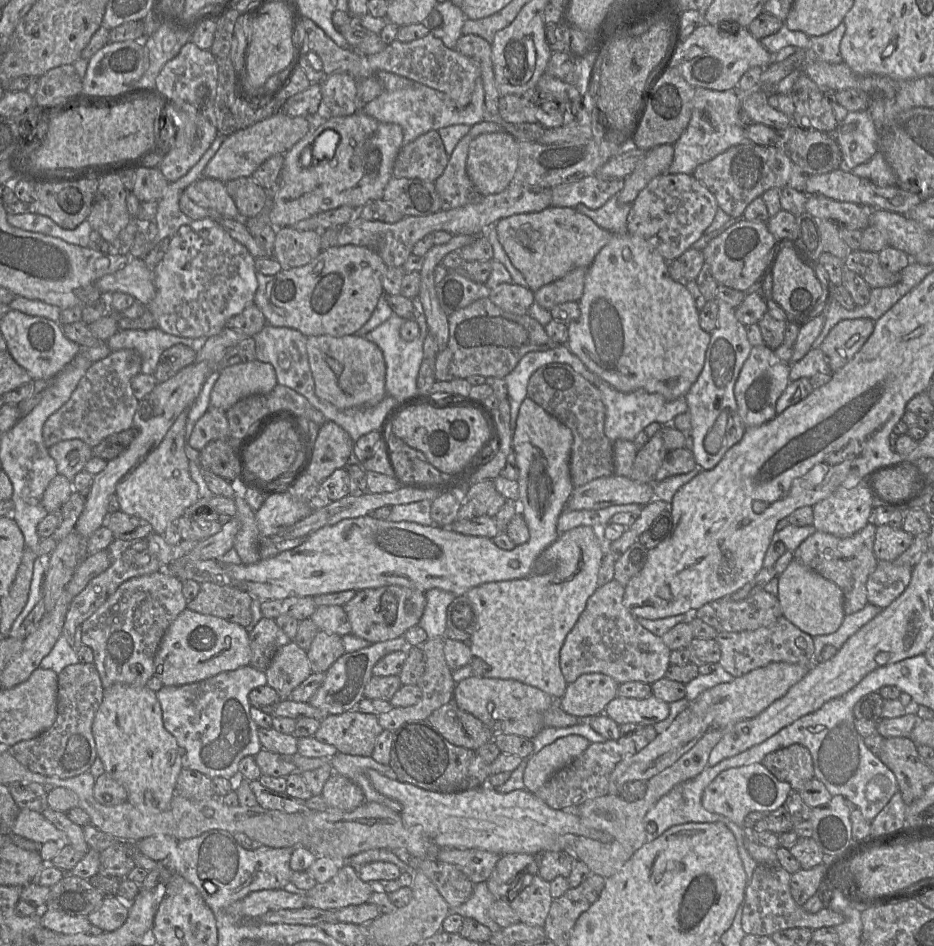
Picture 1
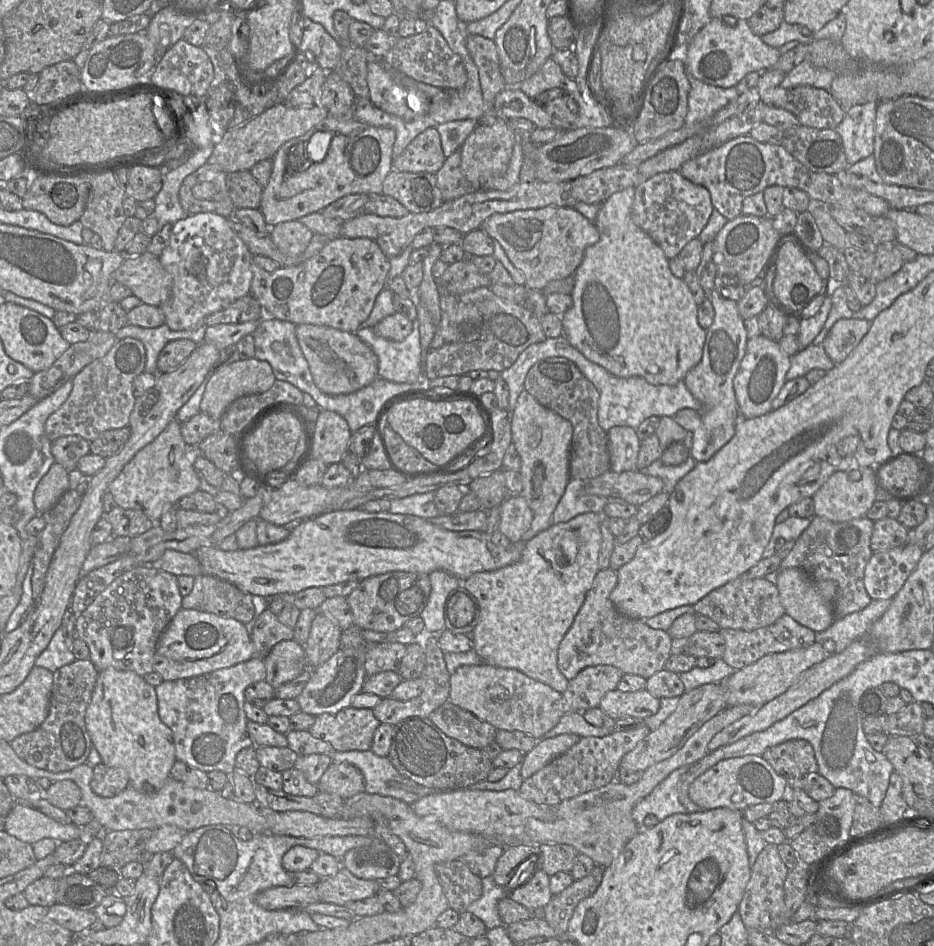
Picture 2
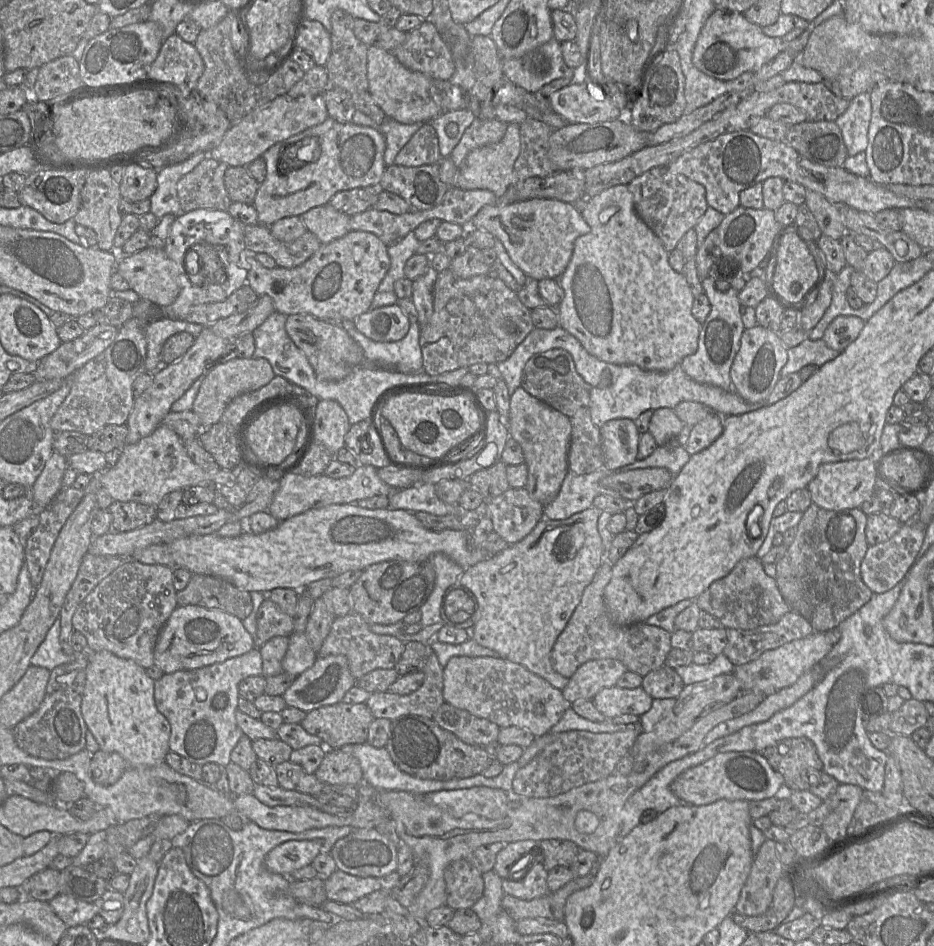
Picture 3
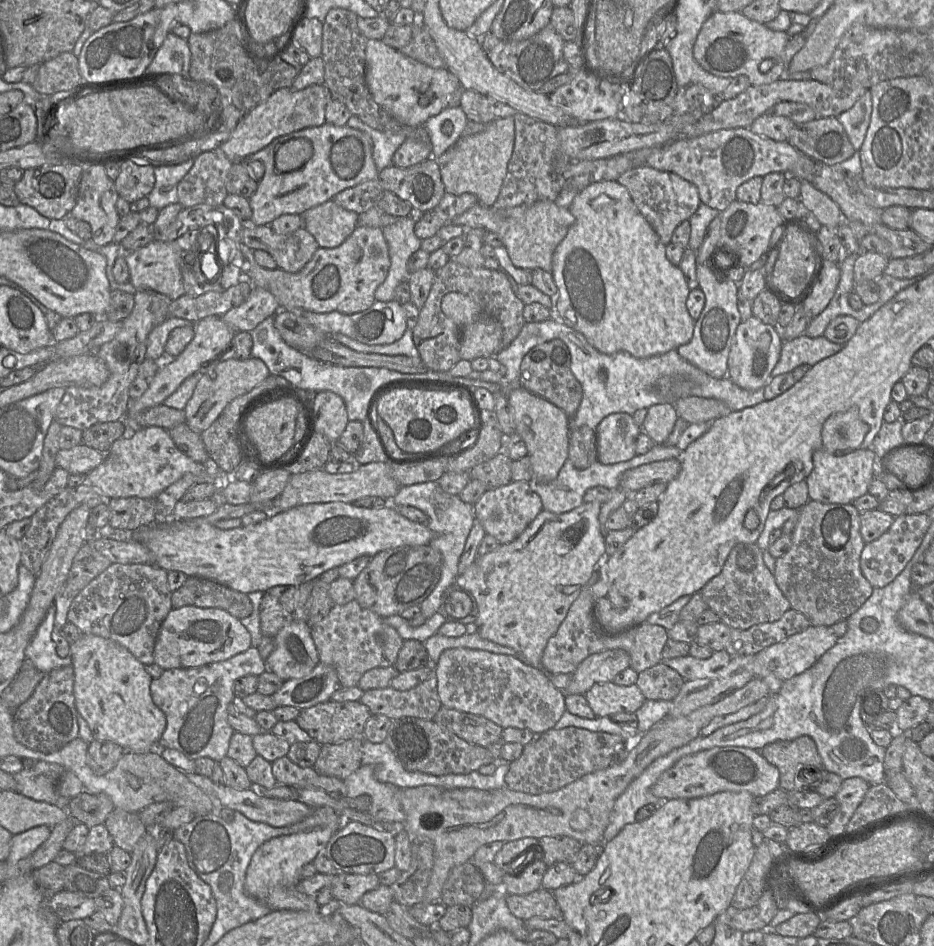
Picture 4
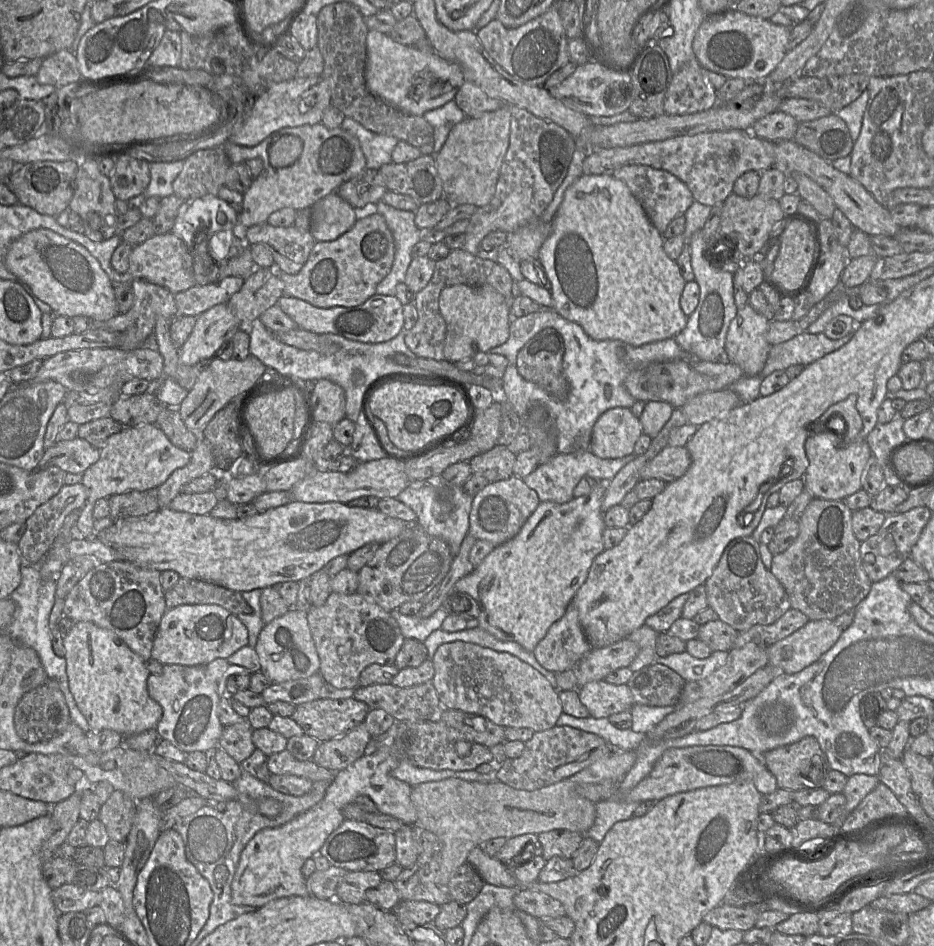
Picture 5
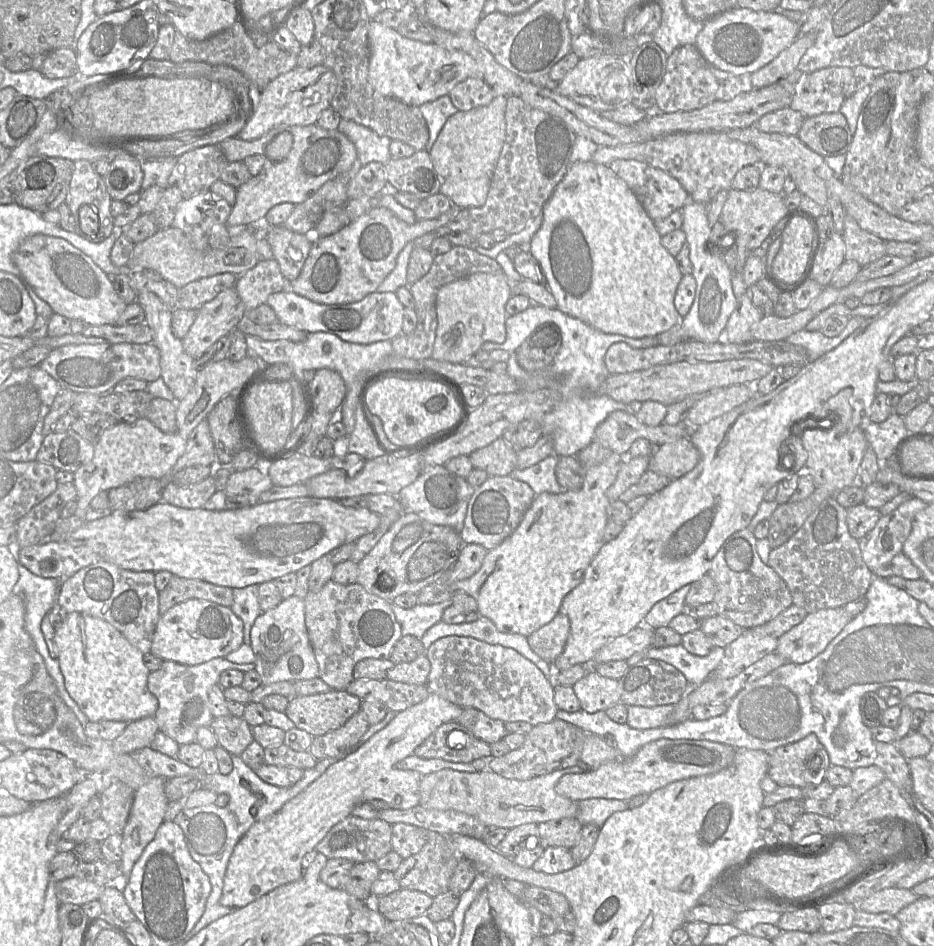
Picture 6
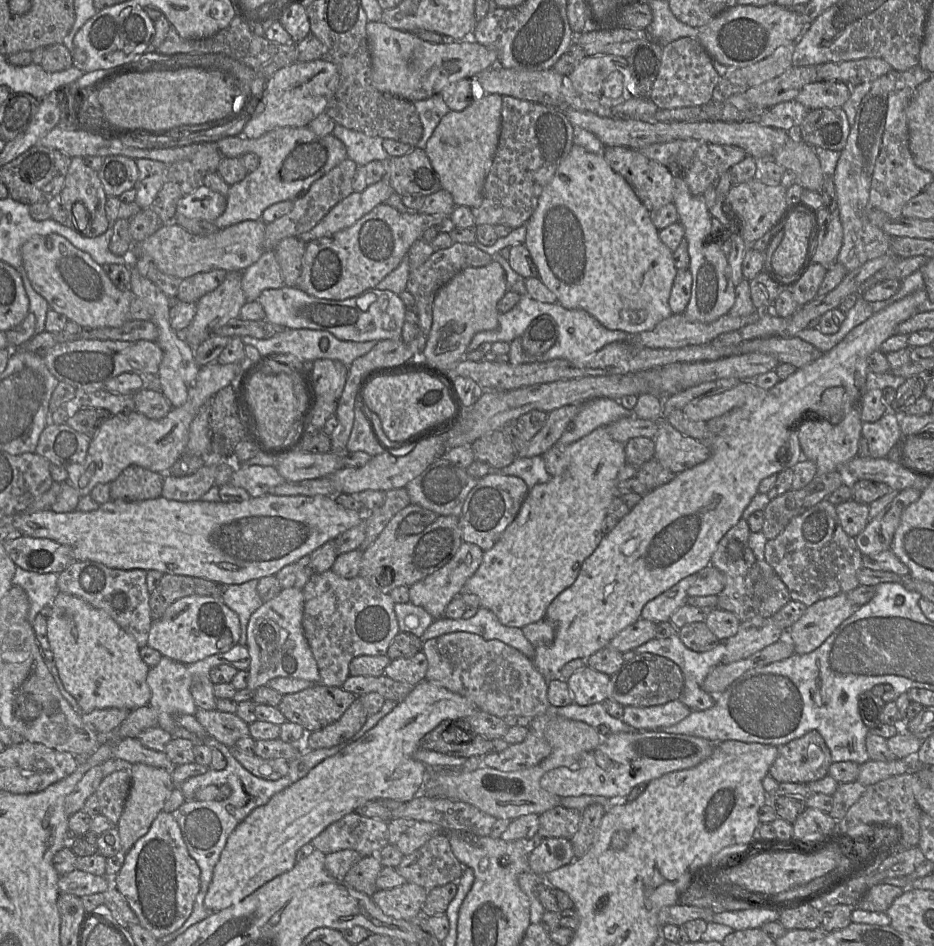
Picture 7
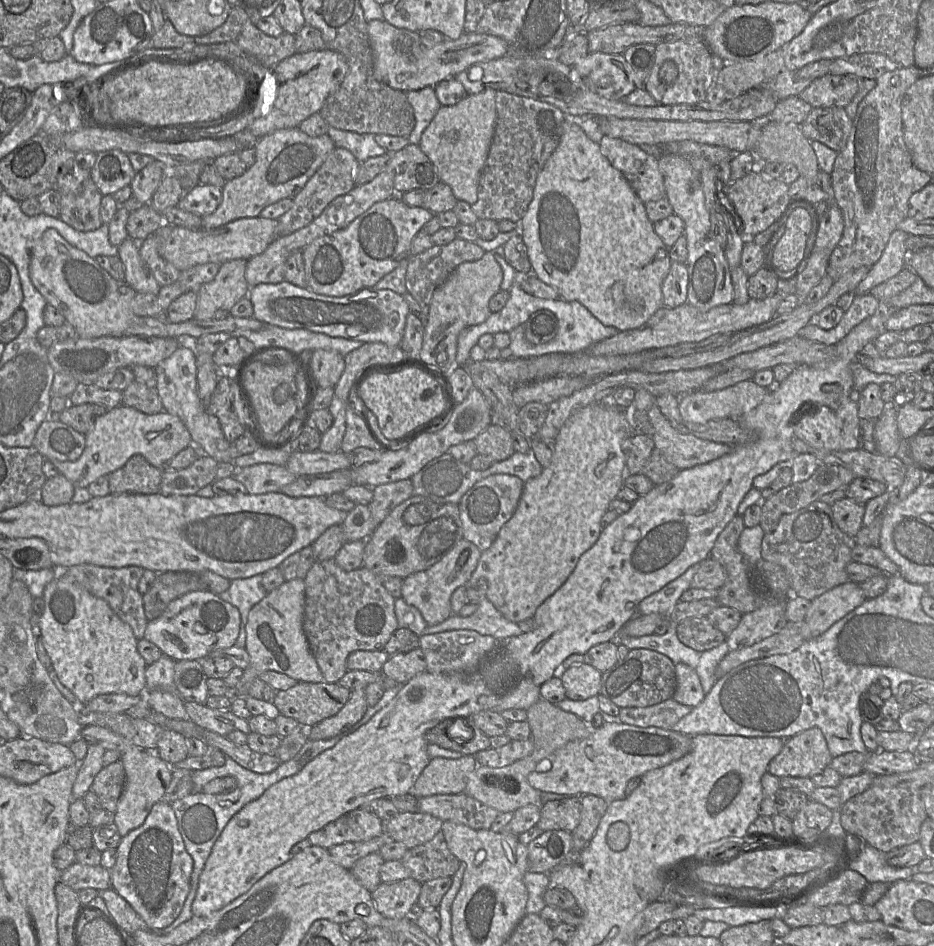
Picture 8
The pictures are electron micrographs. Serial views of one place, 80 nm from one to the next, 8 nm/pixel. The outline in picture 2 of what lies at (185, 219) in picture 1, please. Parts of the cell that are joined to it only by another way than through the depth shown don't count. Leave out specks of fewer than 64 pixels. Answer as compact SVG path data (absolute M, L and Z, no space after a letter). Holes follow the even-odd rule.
M215 144L198 148L180 166L163 171L162 188L154 197L154 217L158 221L158 230L166 224L174 224L186 218L187 214L179 199L179 190L183 180L202 165L207 163L214 150Z

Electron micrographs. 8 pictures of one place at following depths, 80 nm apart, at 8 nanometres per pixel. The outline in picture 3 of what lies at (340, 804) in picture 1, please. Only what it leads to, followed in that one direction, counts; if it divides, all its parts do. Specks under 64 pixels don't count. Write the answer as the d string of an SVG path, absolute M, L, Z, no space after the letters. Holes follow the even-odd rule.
M340 748L327 749L315 776L329 785L359 786L363 782L363 771L358 759Z

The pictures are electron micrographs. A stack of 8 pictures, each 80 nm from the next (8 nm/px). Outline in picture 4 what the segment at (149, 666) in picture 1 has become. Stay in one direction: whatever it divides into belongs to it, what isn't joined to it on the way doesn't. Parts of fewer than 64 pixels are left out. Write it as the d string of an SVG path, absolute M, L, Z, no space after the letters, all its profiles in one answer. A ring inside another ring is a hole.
M112 563L94 578L73 600L67 619L82 632L93 634L125 647L143 665L154 663L154 645L159 629L172 608L167 571L154 564Z

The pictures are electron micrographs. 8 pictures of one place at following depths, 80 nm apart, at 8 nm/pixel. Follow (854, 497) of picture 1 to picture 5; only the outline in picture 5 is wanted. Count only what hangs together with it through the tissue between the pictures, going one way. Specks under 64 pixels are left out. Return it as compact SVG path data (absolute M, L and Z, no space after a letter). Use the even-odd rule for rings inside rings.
M810 427L810 435L805 441L805 451L809 465L803 477L805 488L814 498L824 500L843 500L862 489L862 474L869 458L871 449L866 440L860 442L848 442L844 444L835 433L826 435L813 432Z

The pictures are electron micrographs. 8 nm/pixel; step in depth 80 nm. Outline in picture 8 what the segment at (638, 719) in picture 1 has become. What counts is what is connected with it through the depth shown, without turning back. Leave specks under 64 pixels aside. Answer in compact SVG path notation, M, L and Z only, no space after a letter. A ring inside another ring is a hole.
M585 662L561 670L558 675L570 700L582 701L599 695L602 673Z

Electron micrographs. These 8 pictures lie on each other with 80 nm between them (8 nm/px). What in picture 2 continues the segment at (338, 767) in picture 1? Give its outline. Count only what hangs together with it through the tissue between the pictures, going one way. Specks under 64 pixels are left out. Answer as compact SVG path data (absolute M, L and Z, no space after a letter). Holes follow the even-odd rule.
M371 749L334 751L331 759L334 763L347 762L357 767L363 773L365 791L369 794L390 796L413 803L416 799L436 791L402 775L393 766L388 756L378 756Z

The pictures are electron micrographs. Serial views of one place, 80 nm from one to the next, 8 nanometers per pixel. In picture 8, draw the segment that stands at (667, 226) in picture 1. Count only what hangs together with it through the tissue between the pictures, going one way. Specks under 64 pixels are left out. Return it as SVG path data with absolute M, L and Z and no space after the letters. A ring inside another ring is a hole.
M603 135L600 141L600 150L622 173L643 203L667 197L658 156L647 153L638 145L607 135Z

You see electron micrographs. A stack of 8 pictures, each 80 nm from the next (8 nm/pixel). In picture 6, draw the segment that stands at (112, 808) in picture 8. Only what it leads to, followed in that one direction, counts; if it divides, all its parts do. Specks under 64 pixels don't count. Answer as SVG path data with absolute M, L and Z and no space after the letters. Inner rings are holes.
M115 780L98 795L101 803L100 818L109 825L110 834L122 835L133 804L134 792L125 783Z

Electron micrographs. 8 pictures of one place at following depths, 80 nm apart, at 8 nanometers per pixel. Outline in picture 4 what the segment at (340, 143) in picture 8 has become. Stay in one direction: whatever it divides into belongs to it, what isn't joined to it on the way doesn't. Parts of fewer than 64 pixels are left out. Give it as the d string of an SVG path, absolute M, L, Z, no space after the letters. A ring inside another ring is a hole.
M351 115L346 125L367 134L371 138L373 160L378 171L393 165L392 158L395 151L406 140L406 136L403 134L373 129L354 115Z

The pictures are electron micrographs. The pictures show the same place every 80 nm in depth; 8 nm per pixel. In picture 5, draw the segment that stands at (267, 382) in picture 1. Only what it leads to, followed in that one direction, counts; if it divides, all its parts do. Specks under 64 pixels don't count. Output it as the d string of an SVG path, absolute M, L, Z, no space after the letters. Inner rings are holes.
M252 355L243 361L232 358L229 360L212 359L209 365L198 375L194 387L178 408L187 428L196 435L201 435L206 425L219 410L264 381L266 379L263 378L265 372L266 366Z

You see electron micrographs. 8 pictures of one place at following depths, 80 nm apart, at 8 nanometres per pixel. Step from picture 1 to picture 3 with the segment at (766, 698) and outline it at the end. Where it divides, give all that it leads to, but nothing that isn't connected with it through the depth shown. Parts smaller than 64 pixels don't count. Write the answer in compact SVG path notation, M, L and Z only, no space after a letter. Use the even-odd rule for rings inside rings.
M814 631L807 637L765 651L757 659L737 666L734 675L740 683L741 691L761 691L767 696L793 685L813 665L823 659L832 647L825 633Z

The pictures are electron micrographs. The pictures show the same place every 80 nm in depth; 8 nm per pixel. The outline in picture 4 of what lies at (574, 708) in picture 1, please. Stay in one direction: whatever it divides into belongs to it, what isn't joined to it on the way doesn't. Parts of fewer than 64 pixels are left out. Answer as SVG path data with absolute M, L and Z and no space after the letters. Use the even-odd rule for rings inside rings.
M612 649L588 656L572 674L572 680L564 691L567 694L584 695L594 684L612 682L618 673L630 667L630 655L622 649Z

